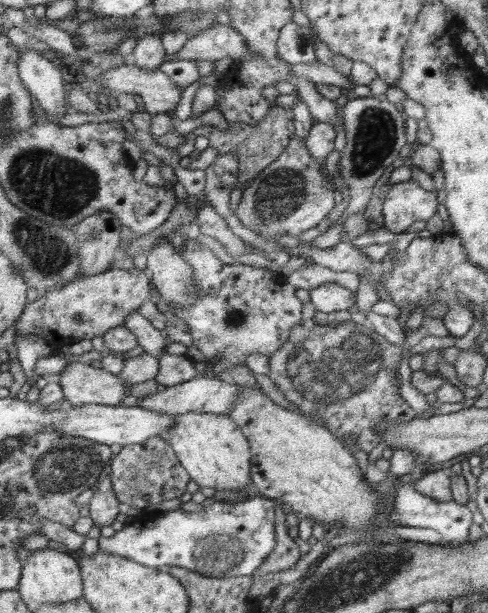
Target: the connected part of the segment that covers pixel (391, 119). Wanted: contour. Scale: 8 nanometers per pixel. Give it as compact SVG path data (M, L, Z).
M358 97L355 99L349 99L344 107L340 108L340 114L342 120L344 120L345 140L346 146L340 154L341 176L344 183L348 185L350 189L350 202L348 206L342 212L342 216L336 220L336 222L328 228L326 232L320 234L317 238L311 241L312 247L324 250L326 248L332 248L337 246L341 241L341 232L345 227L346 219L355 212L363 212L370 203L373 195L373 188L380 177L385 173L386 168L392 165L392 163L399 157L399 152L403 146L407 144L406 139L406 120L408 116L402 112L399 104L390 102L389 100L382 101L377 97Z

